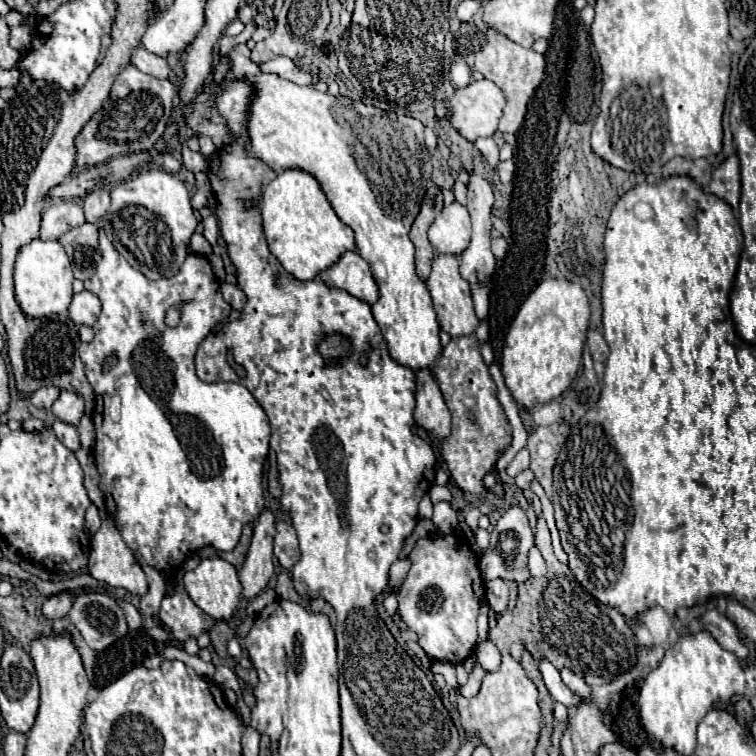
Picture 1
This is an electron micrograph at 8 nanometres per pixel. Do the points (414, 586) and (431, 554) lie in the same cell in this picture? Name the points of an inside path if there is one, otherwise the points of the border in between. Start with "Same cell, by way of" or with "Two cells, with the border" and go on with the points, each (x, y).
Same cell, by way of (431, 572)

